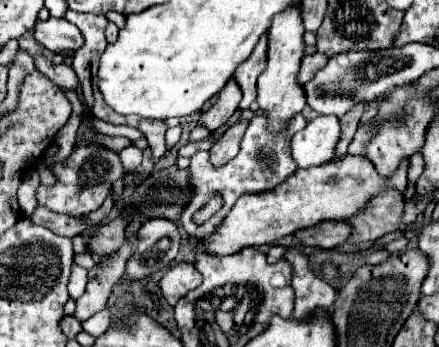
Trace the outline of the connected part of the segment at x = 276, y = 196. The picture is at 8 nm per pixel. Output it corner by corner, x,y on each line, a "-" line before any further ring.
346,155
338,163
330,161
322,167
310,167
310,169
298,169
294,175
290,175
284,183
270,191
260,193
248,193
238,197
230,213
224,217
224,221
218,225
218,229
202,237
198,243
198,249
210,255
232,255
238,253
244,247
260,247
260,245
274,245
282,237
296,233
298,229
312,227
320,221
342,221
350,215
356,215
362,207
366,207
368,199
382,193
384,189
398,189
404,193
408,187
408,161
398,167
392,179
380,179
376,173
376,167
366,157
354,157

